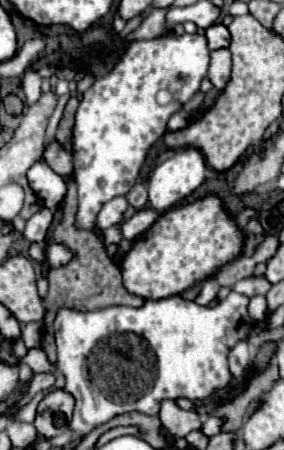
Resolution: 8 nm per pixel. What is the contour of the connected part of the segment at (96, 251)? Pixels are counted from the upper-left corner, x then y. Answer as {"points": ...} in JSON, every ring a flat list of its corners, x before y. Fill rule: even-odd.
{"points":[[68,181,68,193,64,199,64,215,62,221,56,225,54,233,52,233,52,241,60,243,64,247,68,247,74,257,72,261,68,261,62,267,52,267,48,271,48,283,50,283,50,291,44,299,44,307,46,307,46,317,44,317,44,333,42,333,42,349,48,355,48,361,56,365,56,343,54,343,54,317,62,307,68,309,78,309,78,311,94,311,94,309,104,309,104,307,112,307,112,305,130,305,130,307,142,307,146,301,128,293,124,289,122,293,122,275,120,269,110,261,110,257,106,255,104,243,100,239,100,233,94,231,82,231,78,227,74,227,74,215,78,209,78,201,76,201,76,183]]}

